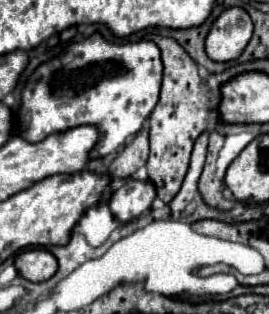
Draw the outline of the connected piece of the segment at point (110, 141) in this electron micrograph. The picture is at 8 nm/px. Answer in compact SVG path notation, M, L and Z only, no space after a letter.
M94 33L78 43L70 43L58 57L38 65L28 77L18 109L20 137L38 143L54 133L94 125L100 137L90 157L98 159L120 151L140 131L156 107L160 83L162 57L154 41L110 43L100 33Z

